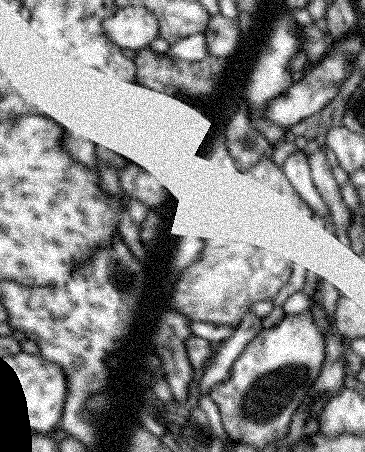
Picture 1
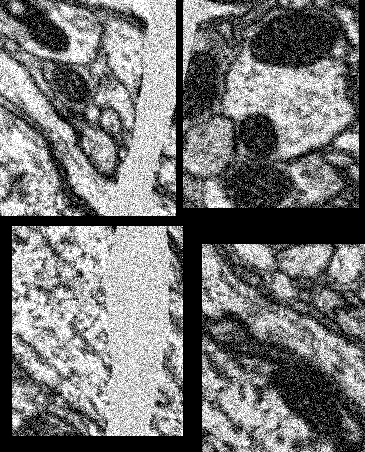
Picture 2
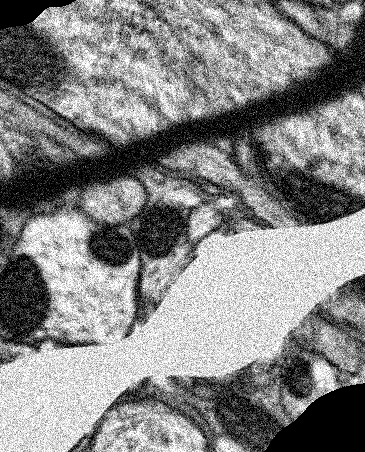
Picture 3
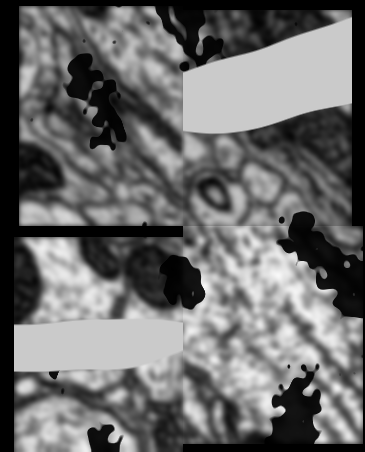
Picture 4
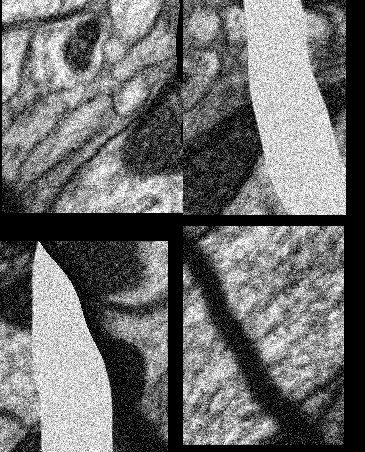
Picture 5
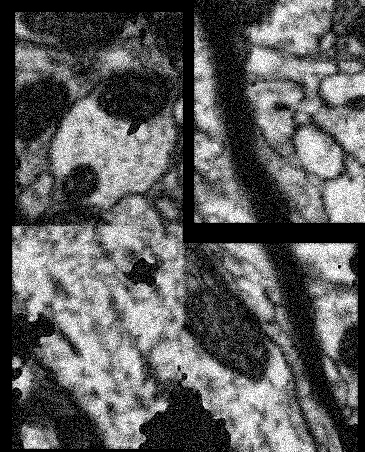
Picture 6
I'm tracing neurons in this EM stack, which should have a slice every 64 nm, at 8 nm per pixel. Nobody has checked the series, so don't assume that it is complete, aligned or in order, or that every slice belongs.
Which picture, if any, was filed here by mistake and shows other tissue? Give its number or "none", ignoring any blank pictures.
1

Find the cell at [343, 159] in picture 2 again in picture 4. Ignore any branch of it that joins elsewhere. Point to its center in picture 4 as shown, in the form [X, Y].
[141, 403]

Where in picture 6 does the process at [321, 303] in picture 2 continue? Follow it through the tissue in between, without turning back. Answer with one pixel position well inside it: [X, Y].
[275, 99]

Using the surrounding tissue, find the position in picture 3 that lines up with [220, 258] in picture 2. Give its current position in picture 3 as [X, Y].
[183, 172]

